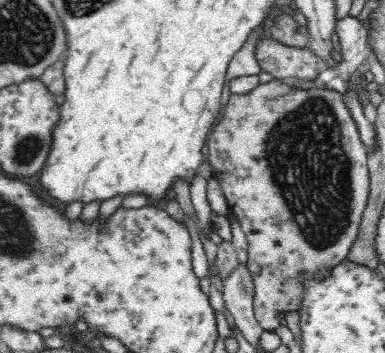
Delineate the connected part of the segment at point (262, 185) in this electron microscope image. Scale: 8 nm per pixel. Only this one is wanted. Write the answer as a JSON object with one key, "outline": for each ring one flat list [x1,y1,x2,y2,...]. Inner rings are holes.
{"outline":[[272,82,270,84,260,83,258,88,249,94,231,94,226,104,222,106,221,118,214,126,212,134,208,136,208,160,211,164,214,177,219,179,222,192,226,202,231,205,231,213,237,220,244,232,248,243,248,264,254,283,254,317,258,325,264,331,274,331,283,322,284,315,290,312,297,312,302,300,301,284,297,282,297,274,302,271,314,272,316,276,322,276,324,269,330,269,338,261,347,258,353,242,356,240,361,218,369,195,369,170,367,167,367,148,364,148,356,123,347,111,343,103,342,94,334,93,332,90,301,90,293,87,291,92,284,94,272,94]]}

